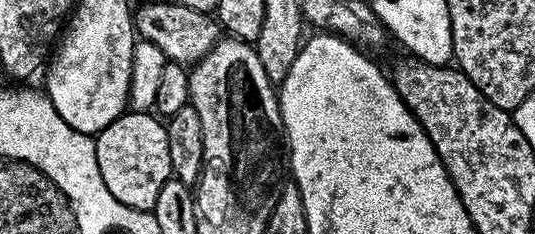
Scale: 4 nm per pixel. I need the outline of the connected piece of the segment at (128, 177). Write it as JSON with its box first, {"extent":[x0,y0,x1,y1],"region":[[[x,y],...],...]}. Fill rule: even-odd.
{"extent":[94,111,171,210],"region":[[[127,111],[104,127],[94,137],[96,163],[104,179],[104,187],[129,209],[153,210],[160,187],[171,180],[168,159],[168,135],[165,124],[150,111]]]}

